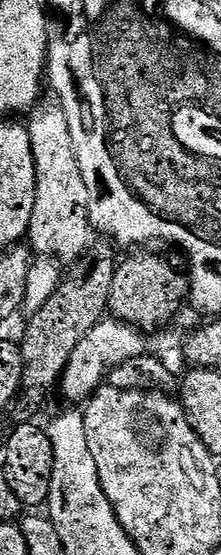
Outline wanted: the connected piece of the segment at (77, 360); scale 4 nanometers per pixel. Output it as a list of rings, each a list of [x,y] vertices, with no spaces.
[[[115,318],[101,320],[74,348],[70,362],[67,363],[60,379],[60,391],[62,390],[65,398],[72,402],[83,403],[91,399],[103,387],[104,381],[113,369],[132,357],[140,357],[147,353],[145,336],[147,335],[141,329],[135,329],[132,325],[124,324]]]

